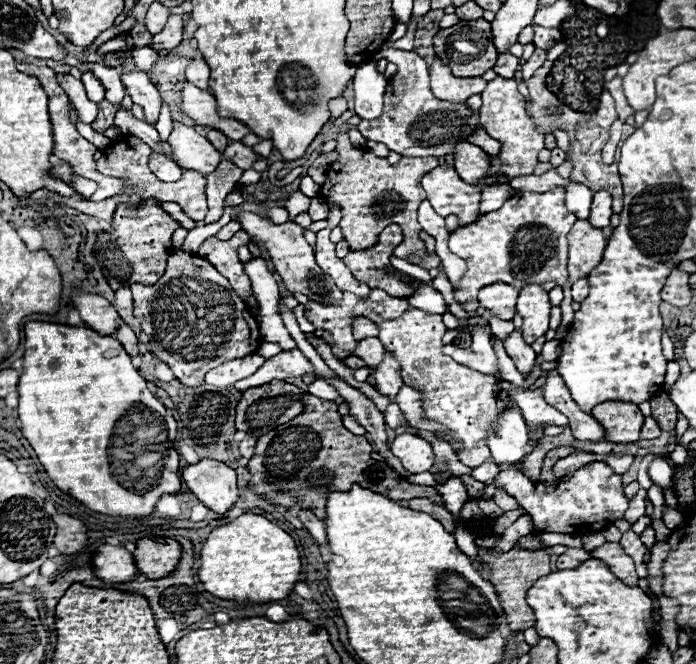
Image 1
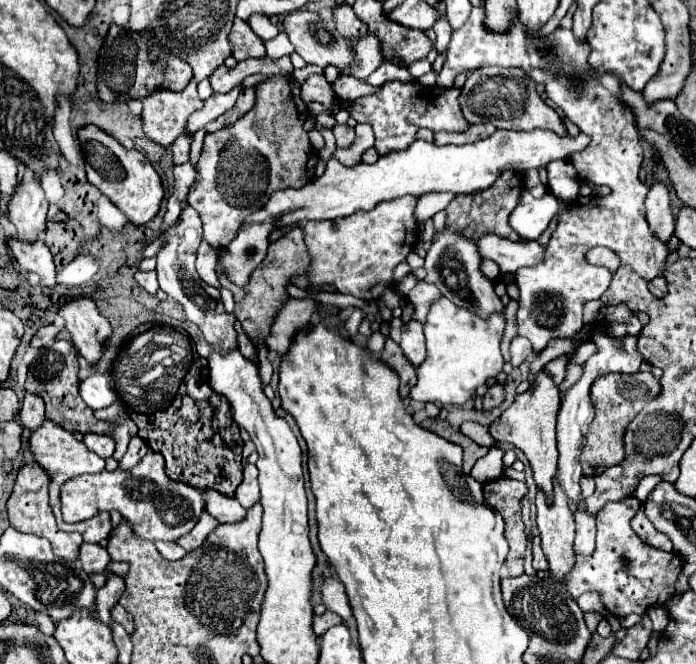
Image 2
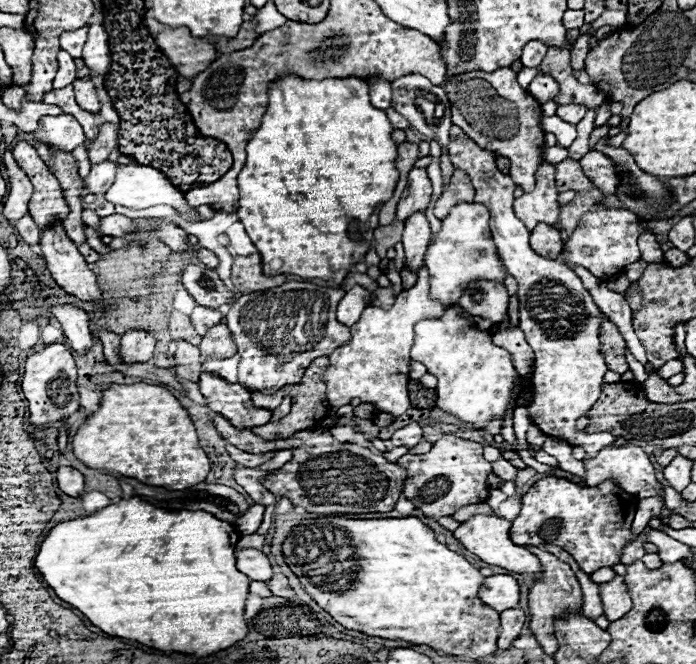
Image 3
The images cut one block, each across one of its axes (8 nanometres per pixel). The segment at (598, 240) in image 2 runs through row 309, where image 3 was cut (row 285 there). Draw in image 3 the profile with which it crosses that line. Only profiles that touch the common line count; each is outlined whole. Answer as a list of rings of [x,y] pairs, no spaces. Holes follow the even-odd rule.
[[[470,138],[450,140],[448,150],[454,168],[468,172],[476,190],[474,202],[490,210],[490,230],[498,246],[498,254],[500,258],[504,256],[508,274],[512,274],[520,286],[518,326],[536,356],[532,372],[534,398],[528,406],[528,416],[544,434],[566,440],[572,446],[584,446],[586,458],[590,458],[600,448],[616,440],[612,434],[588,434],[584,430],[576,430],[576,420],[594,406],[602,392],[604,374],[608,372],[600,352],[600,326],[604,322],[604,314],[570,266],[538,256],[530,248],[530,230],[512,212],[516,184],[508,174],[502,174],[496,168],[496,154],[482,150]]]

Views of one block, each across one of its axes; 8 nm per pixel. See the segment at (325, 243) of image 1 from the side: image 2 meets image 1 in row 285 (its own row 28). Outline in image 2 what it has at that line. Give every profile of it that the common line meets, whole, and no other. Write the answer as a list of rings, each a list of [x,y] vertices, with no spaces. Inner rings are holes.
[[[342,4],[342,6],[334,8],[332,14],[334,14],[334,24],[336,24],[340,36],[352,38],[352,36],[364,36],[366,34],[366,26],[356,18],[356,14],[352,12],[352,6]]]

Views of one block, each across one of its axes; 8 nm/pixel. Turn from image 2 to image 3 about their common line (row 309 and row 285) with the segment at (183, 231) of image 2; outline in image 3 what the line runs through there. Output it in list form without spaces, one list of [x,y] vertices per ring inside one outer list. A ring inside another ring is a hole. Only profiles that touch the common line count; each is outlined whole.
[[[188,264],[184,268],[182,284],[200,306],[220,308],[228,300],[234,298],[234,292],[230,292],[224,286],[224,282],[218,278],[218,274],[212,268],[206,268],[200,264]]]

